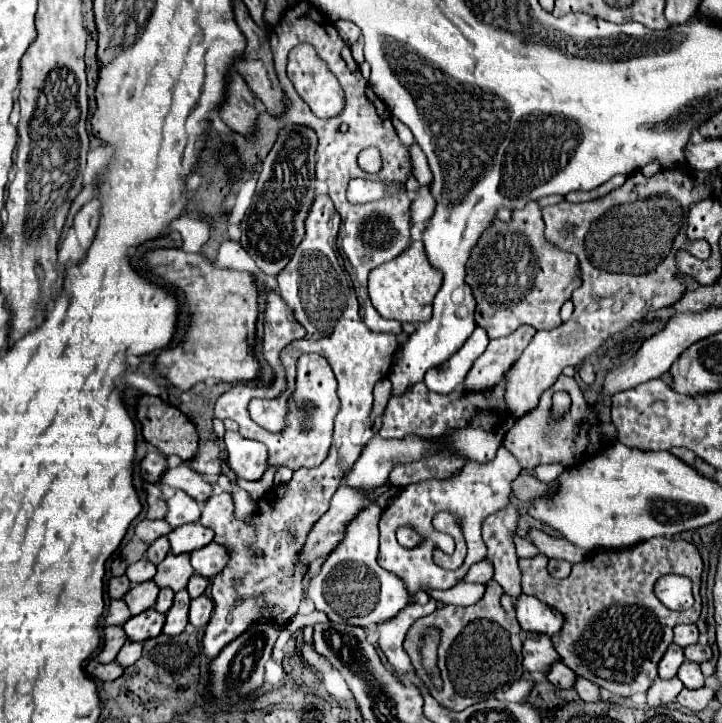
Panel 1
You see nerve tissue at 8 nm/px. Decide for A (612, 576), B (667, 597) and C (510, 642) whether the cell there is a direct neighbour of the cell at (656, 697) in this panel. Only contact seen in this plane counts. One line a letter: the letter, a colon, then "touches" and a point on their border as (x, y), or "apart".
A: touches (650, 684)
B: apart
C: apart

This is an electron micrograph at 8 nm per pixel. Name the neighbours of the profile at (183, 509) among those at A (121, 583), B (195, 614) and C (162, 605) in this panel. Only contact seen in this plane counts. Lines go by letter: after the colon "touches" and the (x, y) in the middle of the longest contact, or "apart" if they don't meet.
A: apart
B: apart
C: apart

